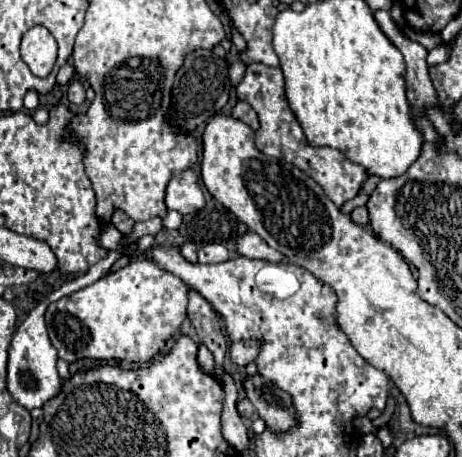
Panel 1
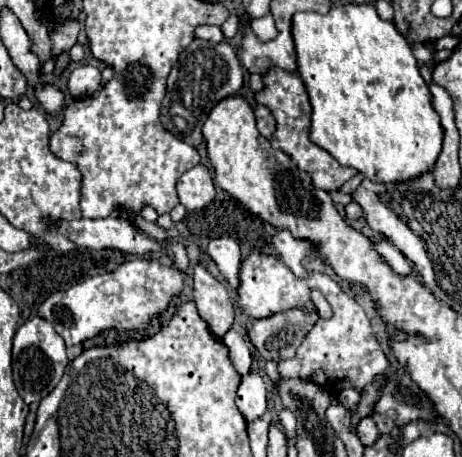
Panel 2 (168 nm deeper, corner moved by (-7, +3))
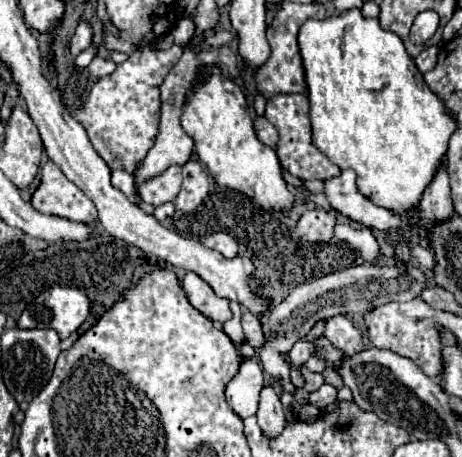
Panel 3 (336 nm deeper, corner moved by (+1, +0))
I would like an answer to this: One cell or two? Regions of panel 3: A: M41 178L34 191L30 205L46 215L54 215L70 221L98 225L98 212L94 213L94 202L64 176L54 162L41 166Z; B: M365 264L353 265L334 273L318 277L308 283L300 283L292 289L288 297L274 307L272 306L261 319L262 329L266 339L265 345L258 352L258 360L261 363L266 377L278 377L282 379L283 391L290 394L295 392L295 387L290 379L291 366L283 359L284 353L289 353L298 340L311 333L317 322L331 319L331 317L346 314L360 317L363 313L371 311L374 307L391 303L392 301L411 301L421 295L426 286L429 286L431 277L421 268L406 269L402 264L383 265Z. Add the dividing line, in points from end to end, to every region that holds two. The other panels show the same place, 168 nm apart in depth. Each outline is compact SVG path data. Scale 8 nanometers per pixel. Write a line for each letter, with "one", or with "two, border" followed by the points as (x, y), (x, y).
A: one
B: one

